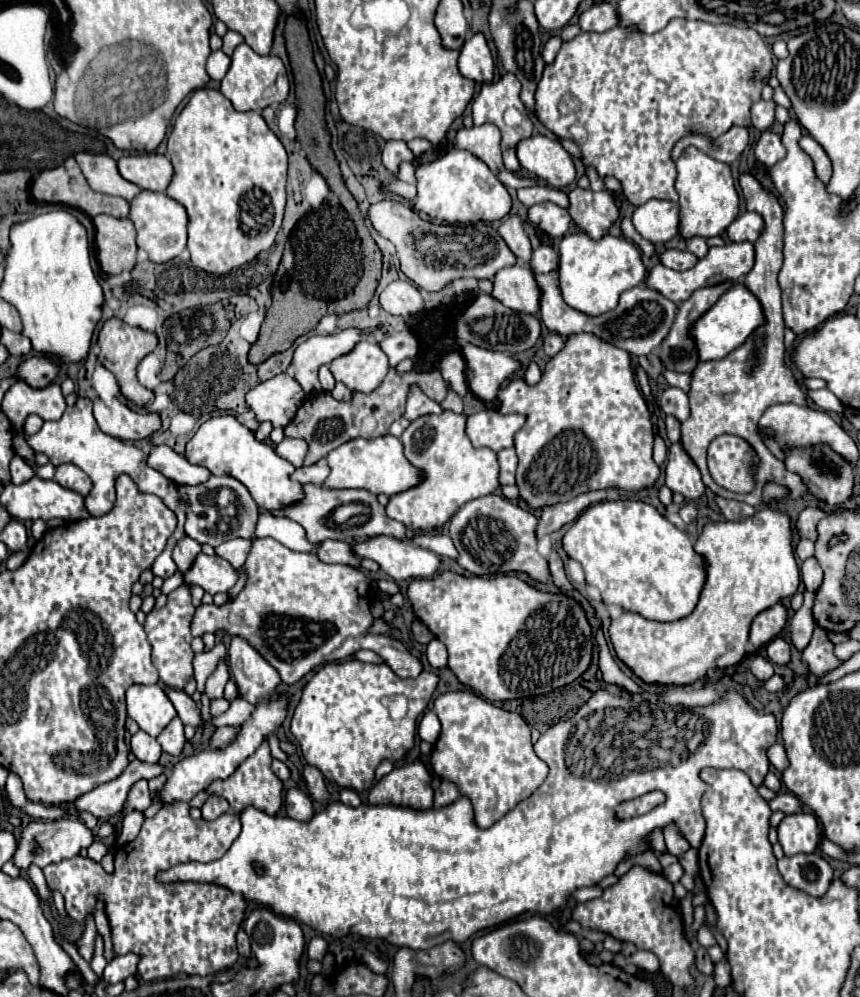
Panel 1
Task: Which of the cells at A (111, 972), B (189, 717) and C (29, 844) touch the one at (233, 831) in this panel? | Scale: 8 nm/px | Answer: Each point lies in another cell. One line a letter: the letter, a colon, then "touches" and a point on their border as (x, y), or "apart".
A: touches (134, 953)
B: apart
C: touches (61, 860)

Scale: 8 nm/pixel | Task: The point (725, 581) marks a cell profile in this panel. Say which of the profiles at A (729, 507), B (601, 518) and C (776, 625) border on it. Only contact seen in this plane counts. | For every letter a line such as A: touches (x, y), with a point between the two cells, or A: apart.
A: touches (743, 519)
B: touches (694, 606)
C: touches (755, 617)

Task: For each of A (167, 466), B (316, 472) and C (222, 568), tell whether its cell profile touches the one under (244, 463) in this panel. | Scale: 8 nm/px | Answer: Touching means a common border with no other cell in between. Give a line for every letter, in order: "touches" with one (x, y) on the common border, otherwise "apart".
A: touches (197, 464)
B: touches (293, 479)
C: apart

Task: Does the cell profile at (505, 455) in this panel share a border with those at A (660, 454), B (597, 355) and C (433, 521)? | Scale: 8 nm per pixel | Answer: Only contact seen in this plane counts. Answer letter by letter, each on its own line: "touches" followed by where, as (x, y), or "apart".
A: apart
B: touches (517, 464)
C: touches (498, 468)

